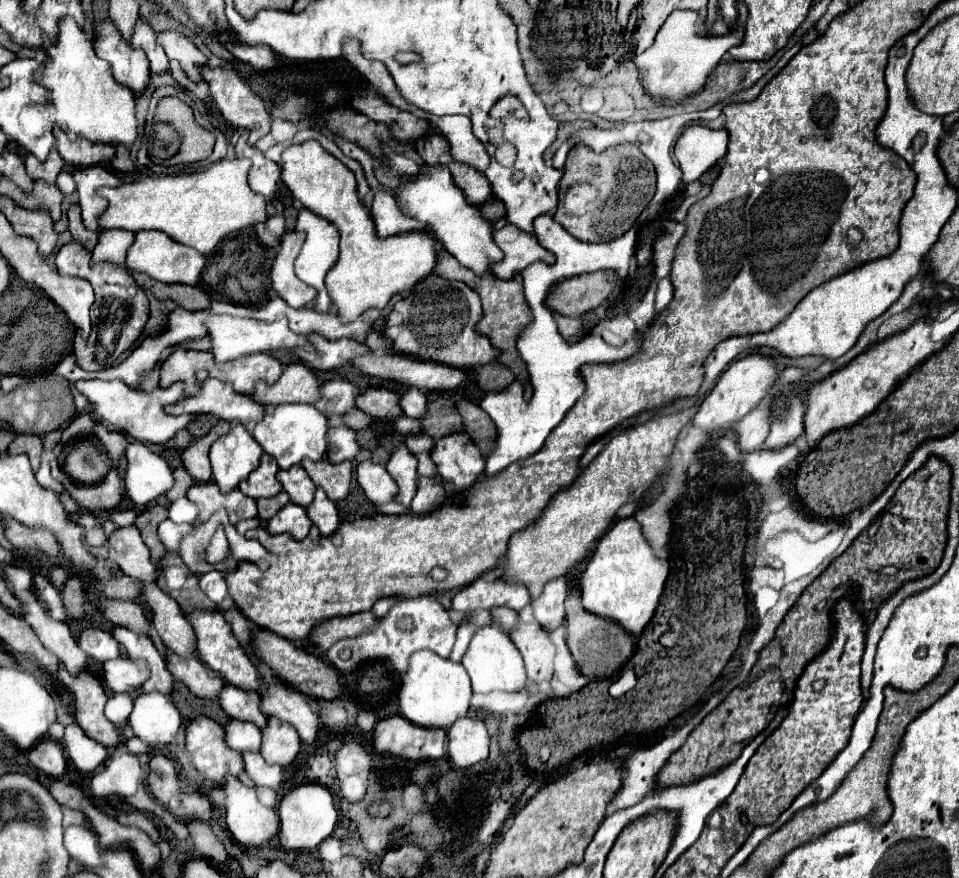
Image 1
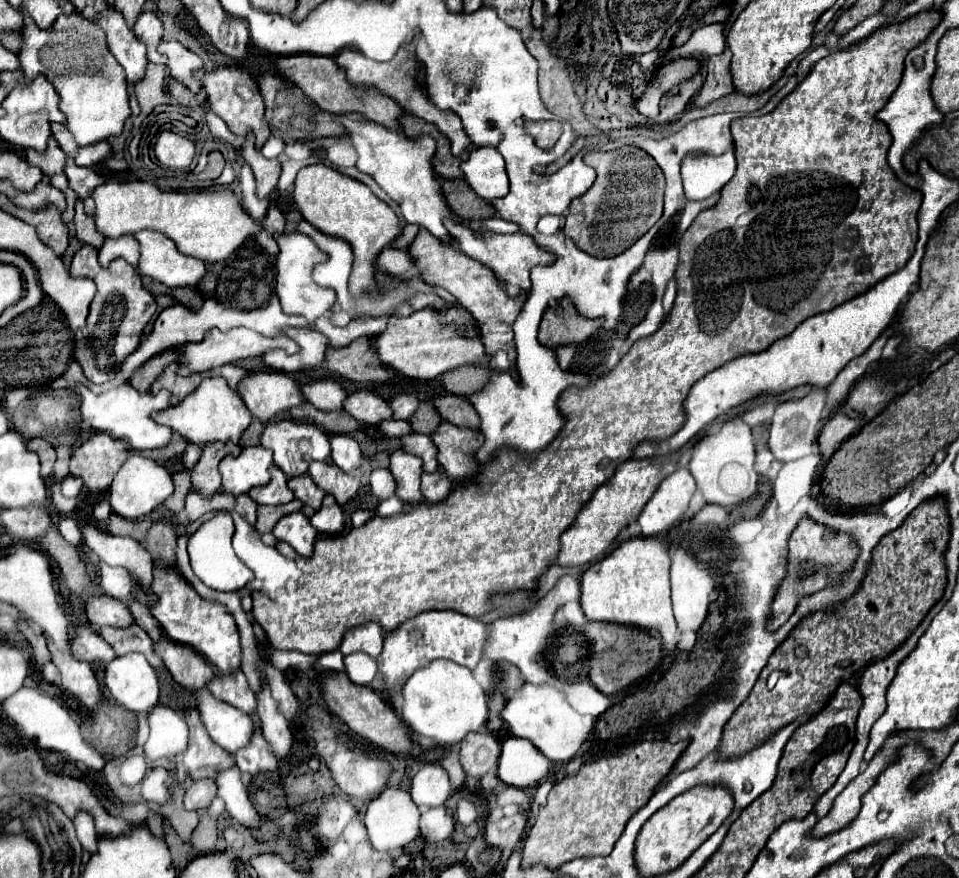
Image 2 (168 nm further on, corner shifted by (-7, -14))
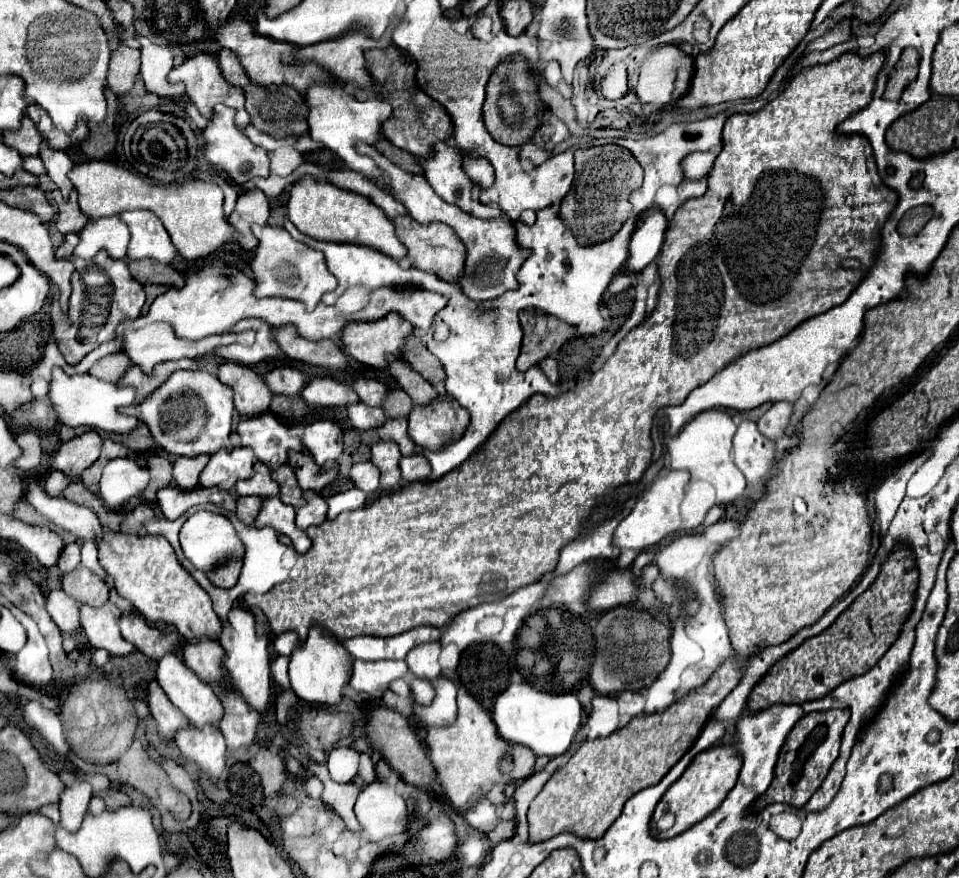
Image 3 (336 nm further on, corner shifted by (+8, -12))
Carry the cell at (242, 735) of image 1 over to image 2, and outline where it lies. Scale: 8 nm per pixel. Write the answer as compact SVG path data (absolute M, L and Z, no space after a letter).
M209 689L197 691L201 721L207 727L211 739L221 745L227 753L237 753L251 743L253 721L247 713L217 701Z

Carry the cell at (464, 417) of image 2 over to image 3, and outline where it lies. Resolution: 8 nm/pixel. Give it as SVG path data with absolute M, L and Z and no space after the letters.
M388 355L388 369L390 369L390 375L412 397L414 403L424 405L424 403L430 403L432 399L438 397L436 389L420 373L416 373L408 363L404 363L402 359Z

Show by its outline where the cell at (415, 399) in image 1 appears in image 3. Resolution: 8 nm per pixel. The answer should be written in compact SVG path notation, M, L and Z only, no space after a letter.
M356 379L350 389L354 389L360 401L366 405L382 405L386 397L386 387L376 379Z

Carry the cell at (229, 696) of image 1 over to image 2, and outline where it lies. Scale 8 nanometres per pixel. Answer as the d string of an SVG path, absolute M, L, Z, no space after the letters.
M241 671L237 675L229 675L229 677L217 677L215 681L209 683L207 689L219 701L233 705L239 711L245 711L247 715L253 715L257 711L257 699L255 699L253 691L249 689L247 679Z

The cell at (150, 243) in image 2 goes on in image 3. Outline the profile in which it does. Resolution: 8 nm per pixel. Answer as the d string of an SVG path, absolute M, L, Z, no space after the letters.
M124 211L120 217L132 235L128 245L130 259L152 257L162 263L170 263L174 259L176 249L170 241L170 235L152 211Z

